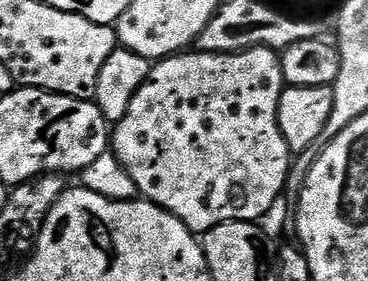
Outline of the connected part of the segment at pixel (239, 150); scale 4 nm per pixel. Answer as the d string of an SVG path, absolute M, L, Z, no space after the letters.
M249 48L247 52L199 52L187 50L168 56L153 65L148 78L136 90L136 98L132 98L132 106L128 106L128 114L119 124L112 128L112 151L120 161L128 177L132 178L138 187L138 196L143 200L150 200L156 206L168 210L188 230L195 234L205 234L221 224L233 220L249 220L258 222L272 202L286 192L286 180L289 178L292 163L292 153L288 142L284 142L284 134L280 134L278 125L278 107L284 81L282 79L282 57L273 48Z

